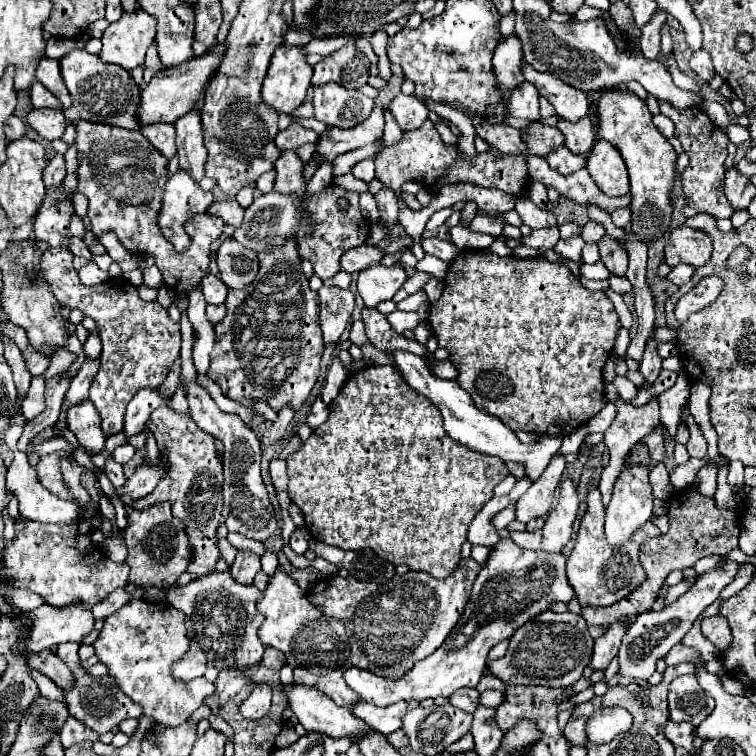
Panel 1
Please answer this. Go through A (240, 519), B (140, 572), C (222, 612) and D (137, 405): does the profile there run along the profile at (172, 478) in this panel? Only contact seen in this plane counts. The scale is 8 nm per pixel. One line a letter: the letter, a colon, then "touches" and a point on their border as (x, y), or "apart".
A: touches (222, 491)
B: touches (176, 520)
C: touches (203, 576)
D: touches (151, 414)

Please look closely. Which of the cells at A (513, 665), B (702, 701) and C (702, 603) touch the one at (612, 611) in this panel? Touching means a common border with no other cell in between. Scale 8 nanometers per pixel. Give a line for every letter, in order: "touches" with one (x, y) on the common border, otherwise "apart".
A: touches (584, 619)
B: apart
C: touches (642, 613)

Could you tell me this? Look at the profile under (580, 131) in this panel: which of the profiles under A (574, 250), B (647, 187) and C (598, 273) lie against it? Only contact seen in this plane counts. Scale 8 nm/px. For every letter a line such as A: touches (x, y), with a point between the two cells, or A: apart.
A: apart
B: touches (596, 128)
C: apart

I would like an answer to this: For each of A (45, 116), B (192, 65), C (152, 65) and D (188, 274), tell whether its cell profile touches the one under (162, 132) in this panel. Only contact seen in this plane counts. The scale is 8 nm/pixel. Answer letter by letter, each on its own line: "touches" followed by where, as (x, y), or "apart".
A: apart
B: touches (158, 123)
C: apart
D: touches (153, 146)

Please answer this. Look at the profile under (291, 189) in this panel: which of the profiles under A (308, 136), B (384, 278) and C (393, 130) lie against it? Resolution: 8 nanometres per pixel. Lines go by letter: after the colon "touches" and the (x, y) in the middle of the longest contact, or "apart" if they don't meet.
A: touches (288, 149)
B: apart
C: apart

